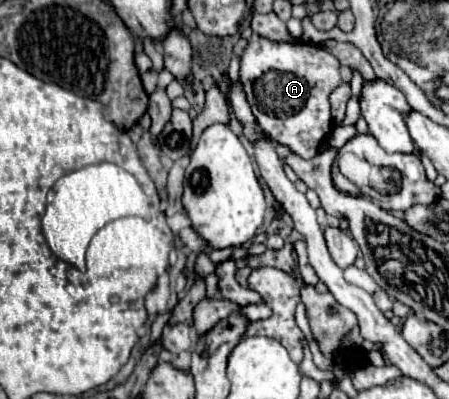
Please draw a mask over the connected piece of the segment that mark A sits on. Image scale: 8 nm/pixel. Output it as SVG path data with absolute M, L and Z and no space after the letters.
M252 37L240 59L240 81L258 125L270 139L292 149L298 157L312 159L334 127L328 97L342 85L340 61L316 45L276 43L266 37Z

